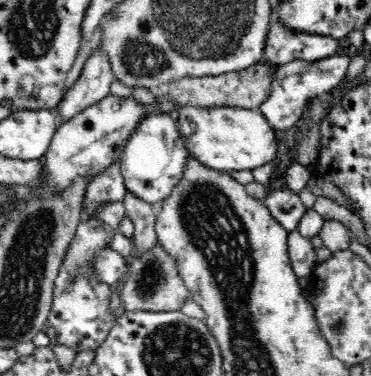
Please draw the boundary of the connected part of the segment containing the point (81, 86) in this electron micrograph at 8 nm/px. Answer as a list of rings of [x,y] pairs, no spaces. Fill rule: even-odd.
[[[104,46],[88,57],[76,83],[67,91],[61,104],[64,118],[73,118],[76,114],[99,104],[111,95],[109,87],[117,78],[113,70],[112,58]]]

